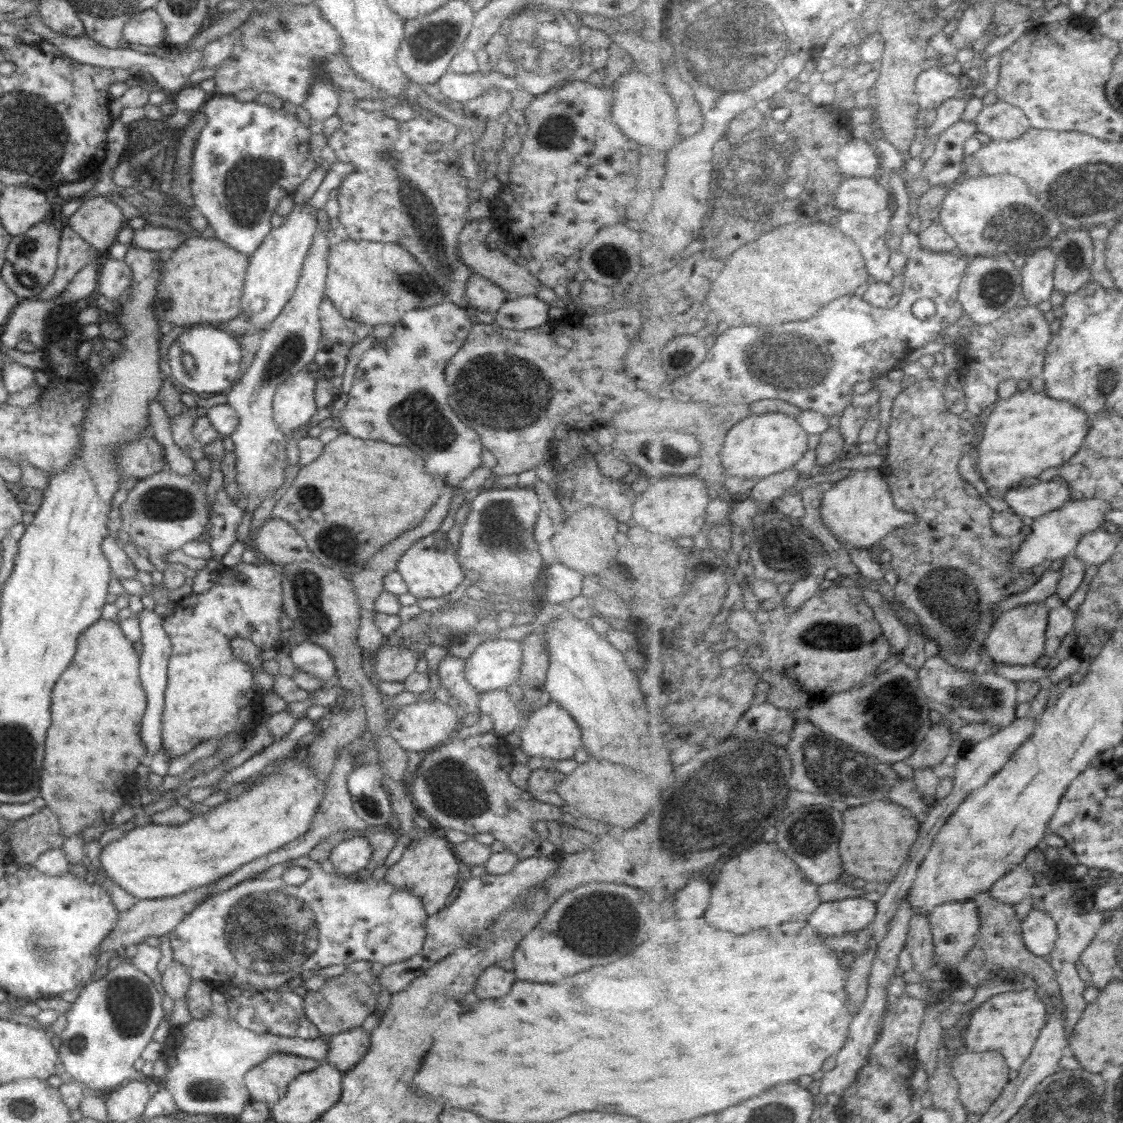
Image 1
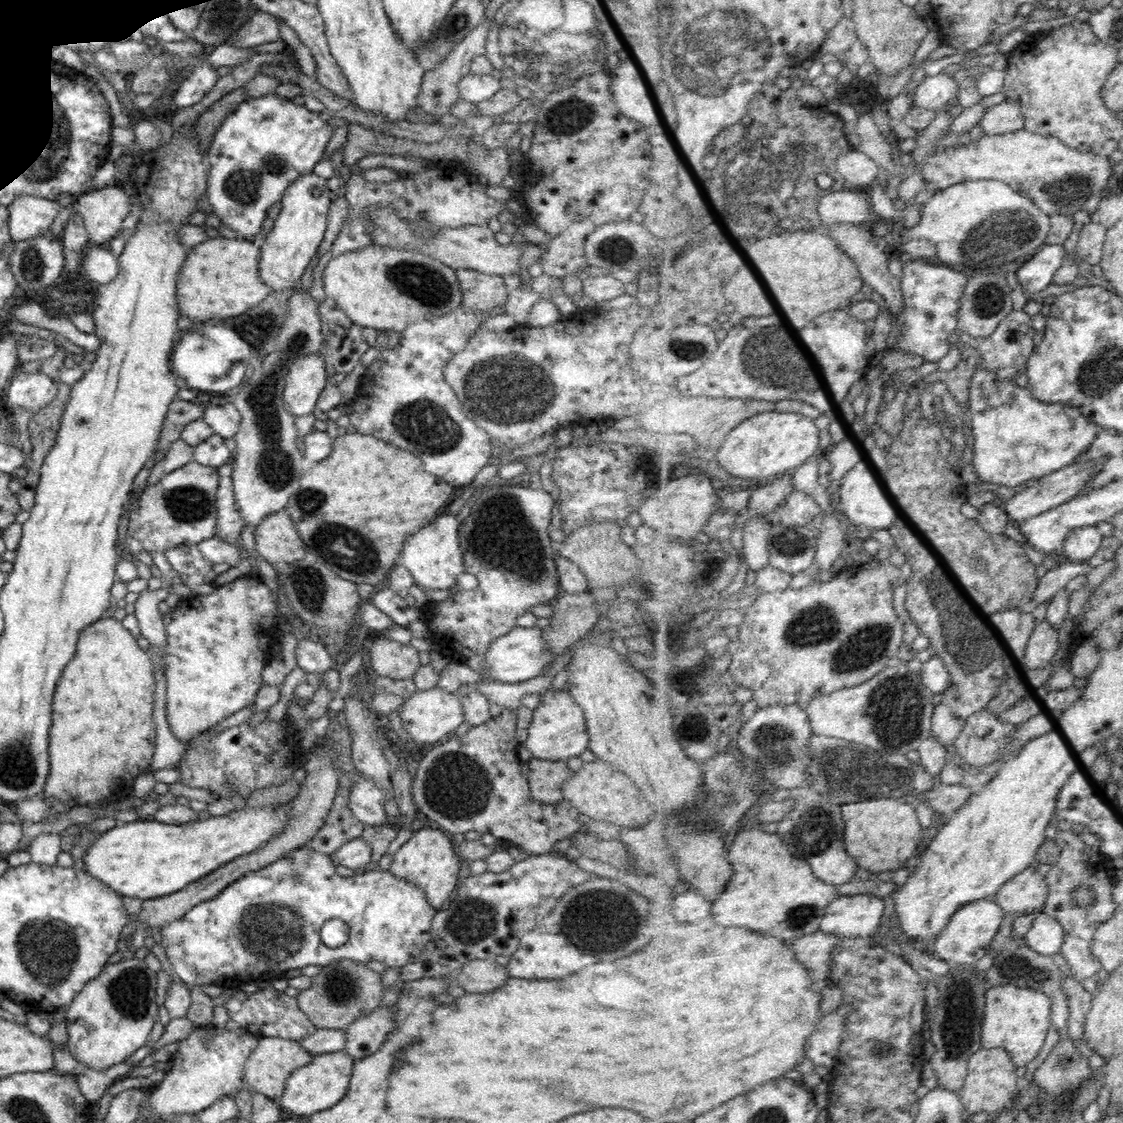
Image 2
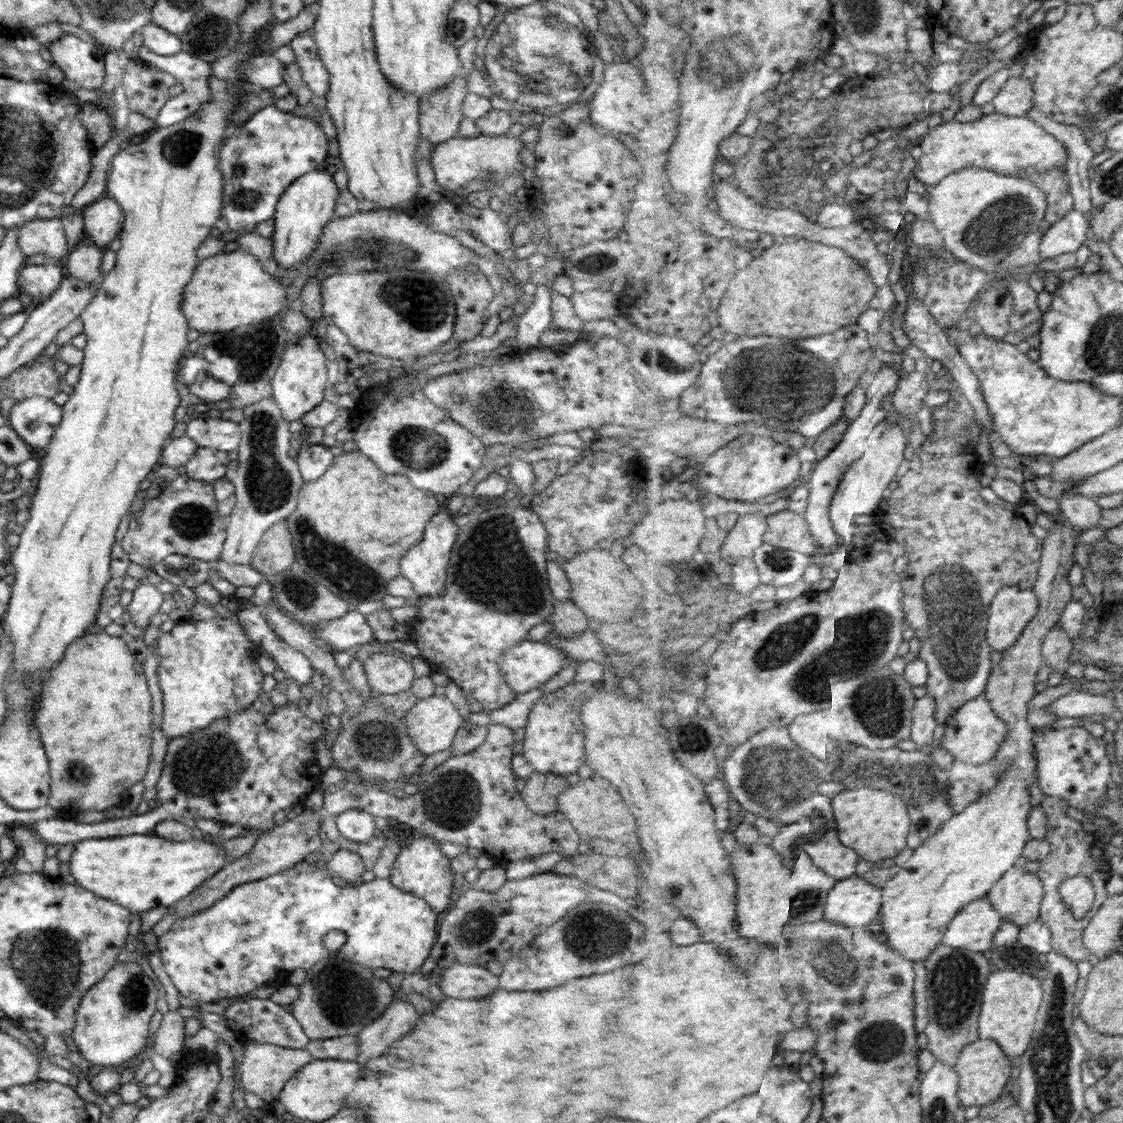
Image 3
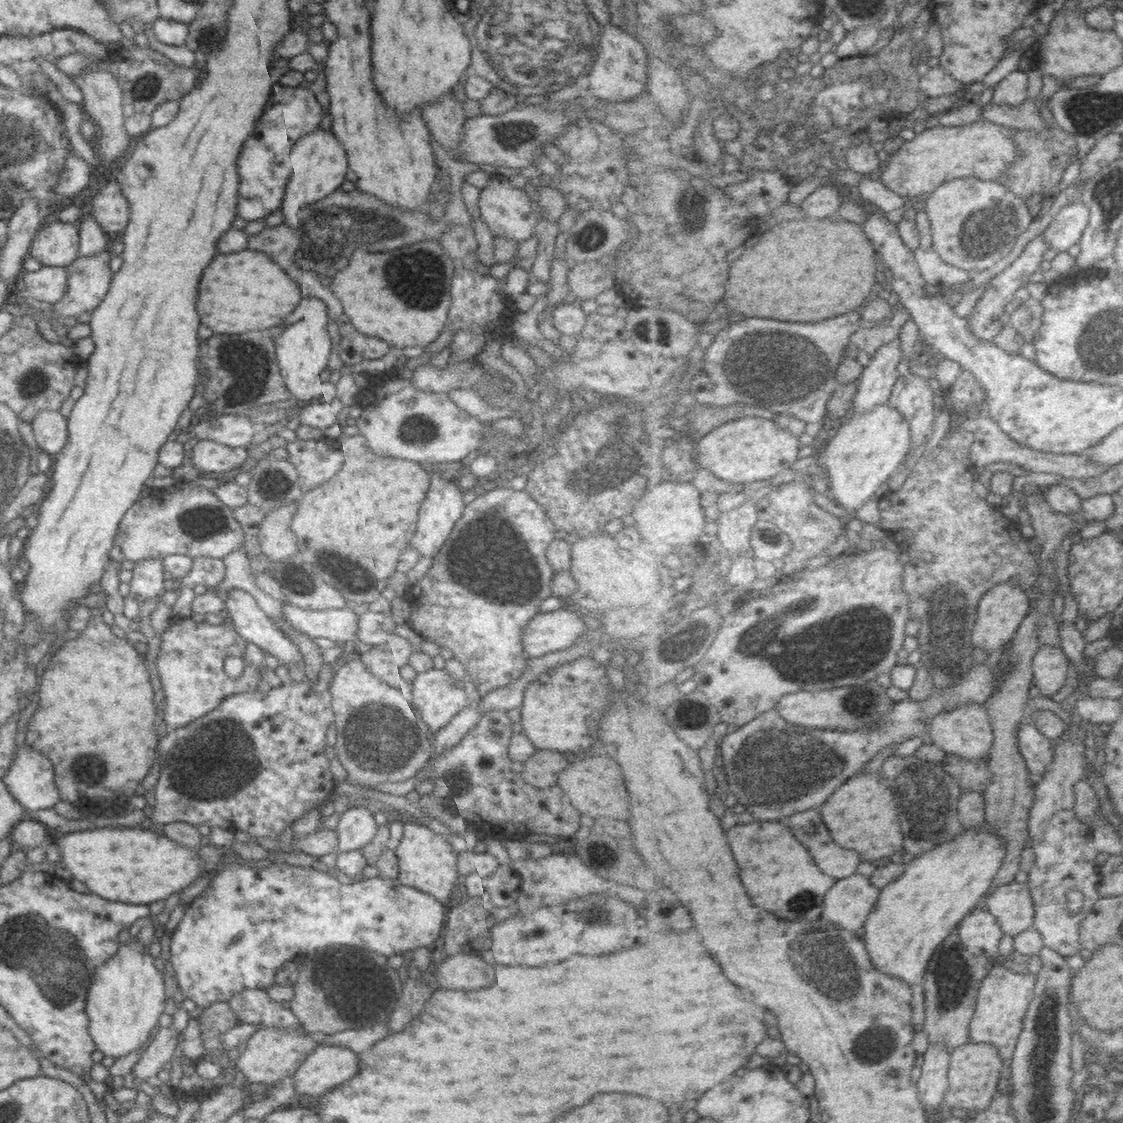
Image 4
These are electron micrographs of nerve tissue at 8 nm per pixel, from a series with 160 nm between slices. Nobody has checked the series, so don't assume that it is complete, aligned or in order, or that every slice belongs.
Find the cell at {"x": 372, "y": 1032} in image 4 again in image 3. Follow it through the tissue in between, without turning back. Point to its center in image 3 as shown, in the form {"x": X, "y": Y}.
{"x": 340, "y": 1049}

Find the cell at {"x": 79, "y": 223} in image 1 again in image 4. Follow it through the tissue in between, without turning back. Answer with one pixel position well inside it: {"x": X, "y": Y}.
{"x": 109, "y": 207}

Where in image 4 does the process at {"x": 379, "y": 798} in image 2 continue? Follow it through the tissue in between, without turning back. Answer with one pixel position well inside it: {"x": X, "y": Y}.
{"x": 356, "y": 827}

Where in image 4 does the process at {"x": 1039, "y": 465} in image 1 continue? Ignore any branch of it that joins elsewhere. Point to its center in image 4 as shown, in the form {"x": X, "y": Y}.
{"x": 1035, "y": 408}

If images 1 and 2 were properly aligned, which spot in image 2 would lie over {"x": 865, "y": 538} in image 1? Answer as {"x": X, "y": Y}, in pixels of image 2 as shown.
{"x": 878, "y": 530}

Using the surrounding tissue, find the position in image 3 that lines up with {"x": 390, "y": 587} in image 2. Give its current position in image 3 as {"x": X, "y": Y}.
{"x": 384, "y": 602}

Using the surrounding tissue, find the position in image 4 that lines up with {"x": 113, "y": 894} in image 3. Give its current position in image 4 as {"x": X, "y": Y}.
{"x": 117, "y": 890}

